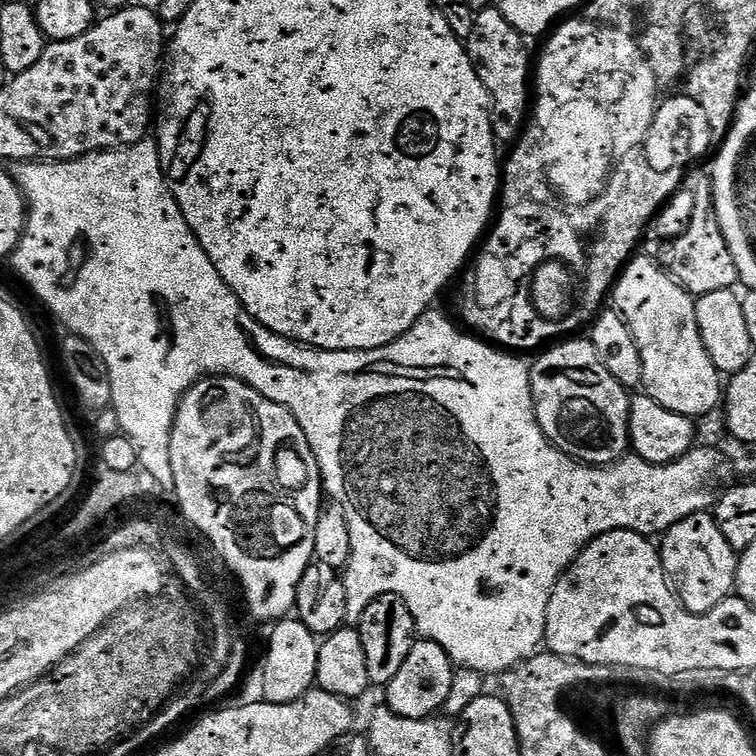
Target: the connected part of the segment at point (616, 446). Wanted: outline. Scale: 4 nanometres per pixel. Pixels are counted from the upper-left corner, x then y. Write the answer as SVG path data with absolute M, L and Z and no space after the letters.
M576 338L560 342L565 344L557 343L552 346L557 348L552 348L549 352L541 351L536 365L531 365L532 401L536 407L536 417L544 436L559 452L565 452L581 464L614 464L617 460L623 460L630 448L629 389L623 388L614 374L602 366L591 339L572 339Z

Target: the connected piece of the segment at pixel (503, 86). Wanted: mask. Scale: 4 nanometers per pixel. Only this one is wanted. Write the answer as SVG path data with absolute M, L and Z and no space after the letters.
M495 6L483 8L476 14L474 30L470 30L470 38L466 41L470 62L488 91L492 133L501 145L511 145L523 133L530 116L530 77L534 72L534 60L528 57L528 48L524 44L527 44L526 38L506 22Z

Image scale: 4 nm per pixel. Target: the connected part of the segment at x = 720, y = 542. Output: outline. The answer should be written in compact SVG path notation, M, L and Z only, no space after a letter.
M711 511L690 514L690 518L682 518L682 522L670 526L670 530L663 533L659 541L658 551L664 573L668 576L668 583L672 585L676 597L688 612L706 614L733 595L736 587L738 554L732 549L730 542L722 538L722 530L718 530L718 522Z

